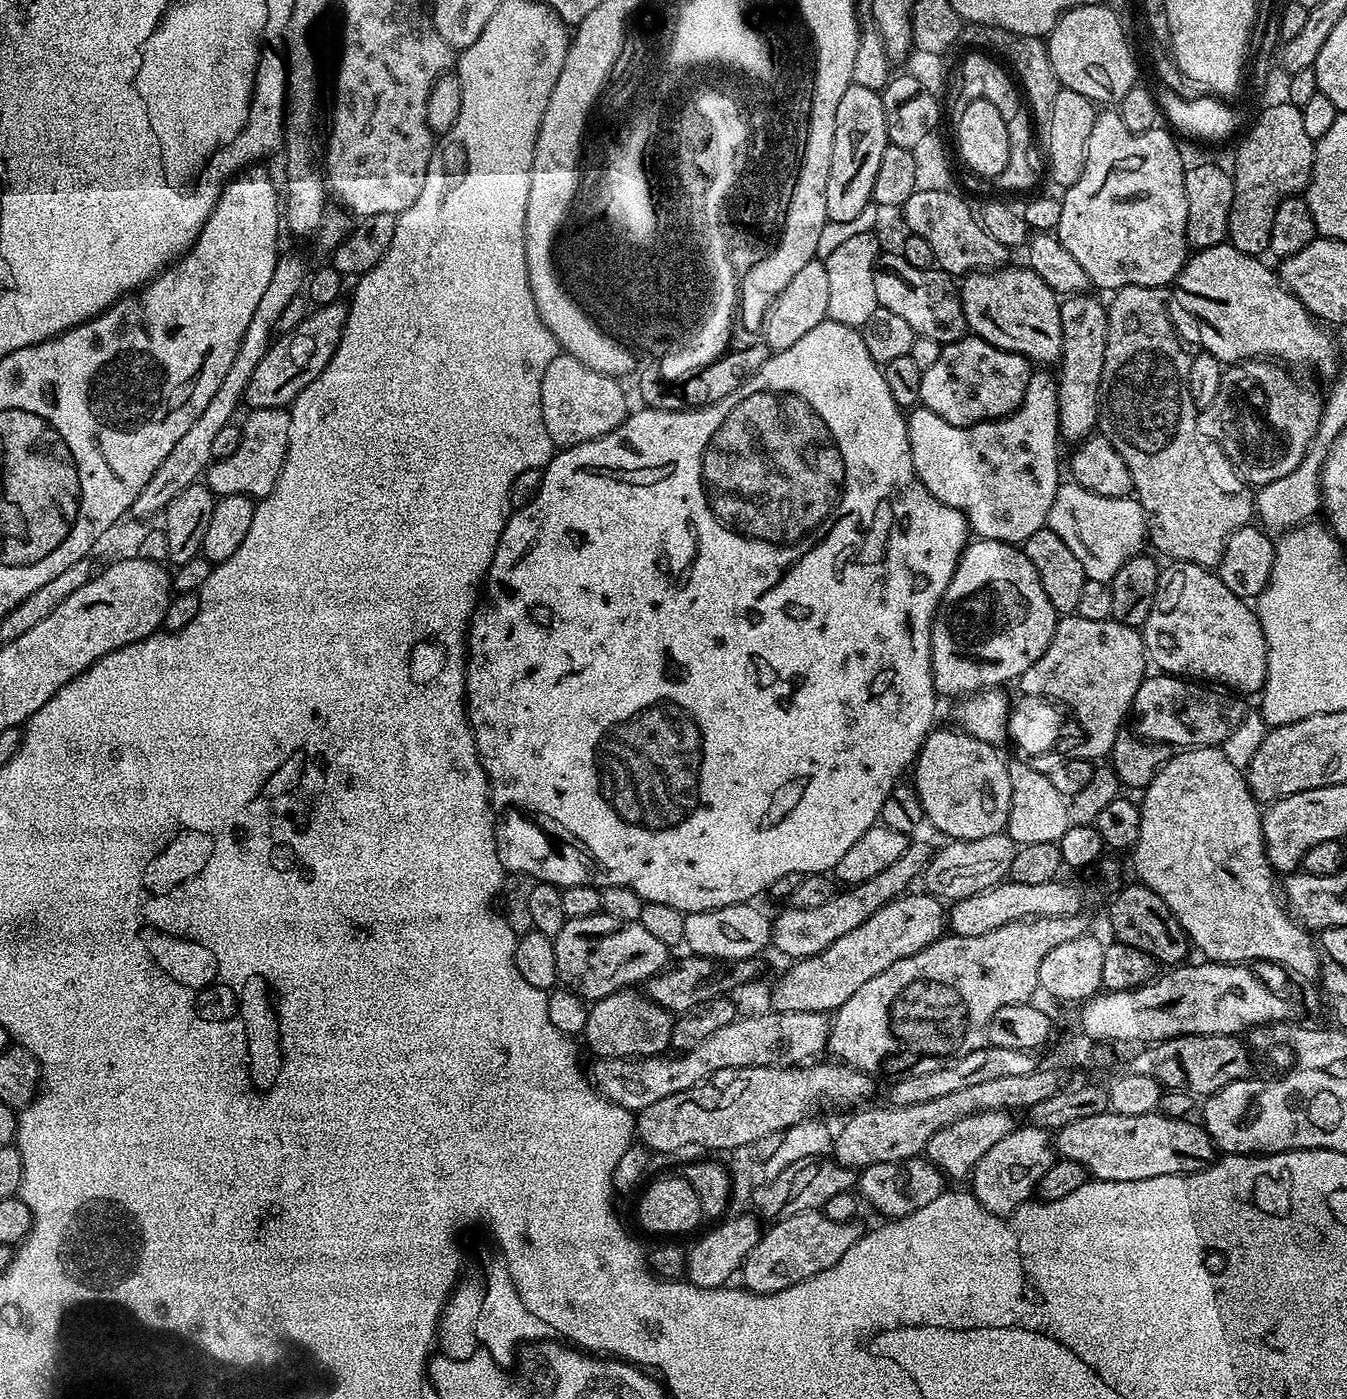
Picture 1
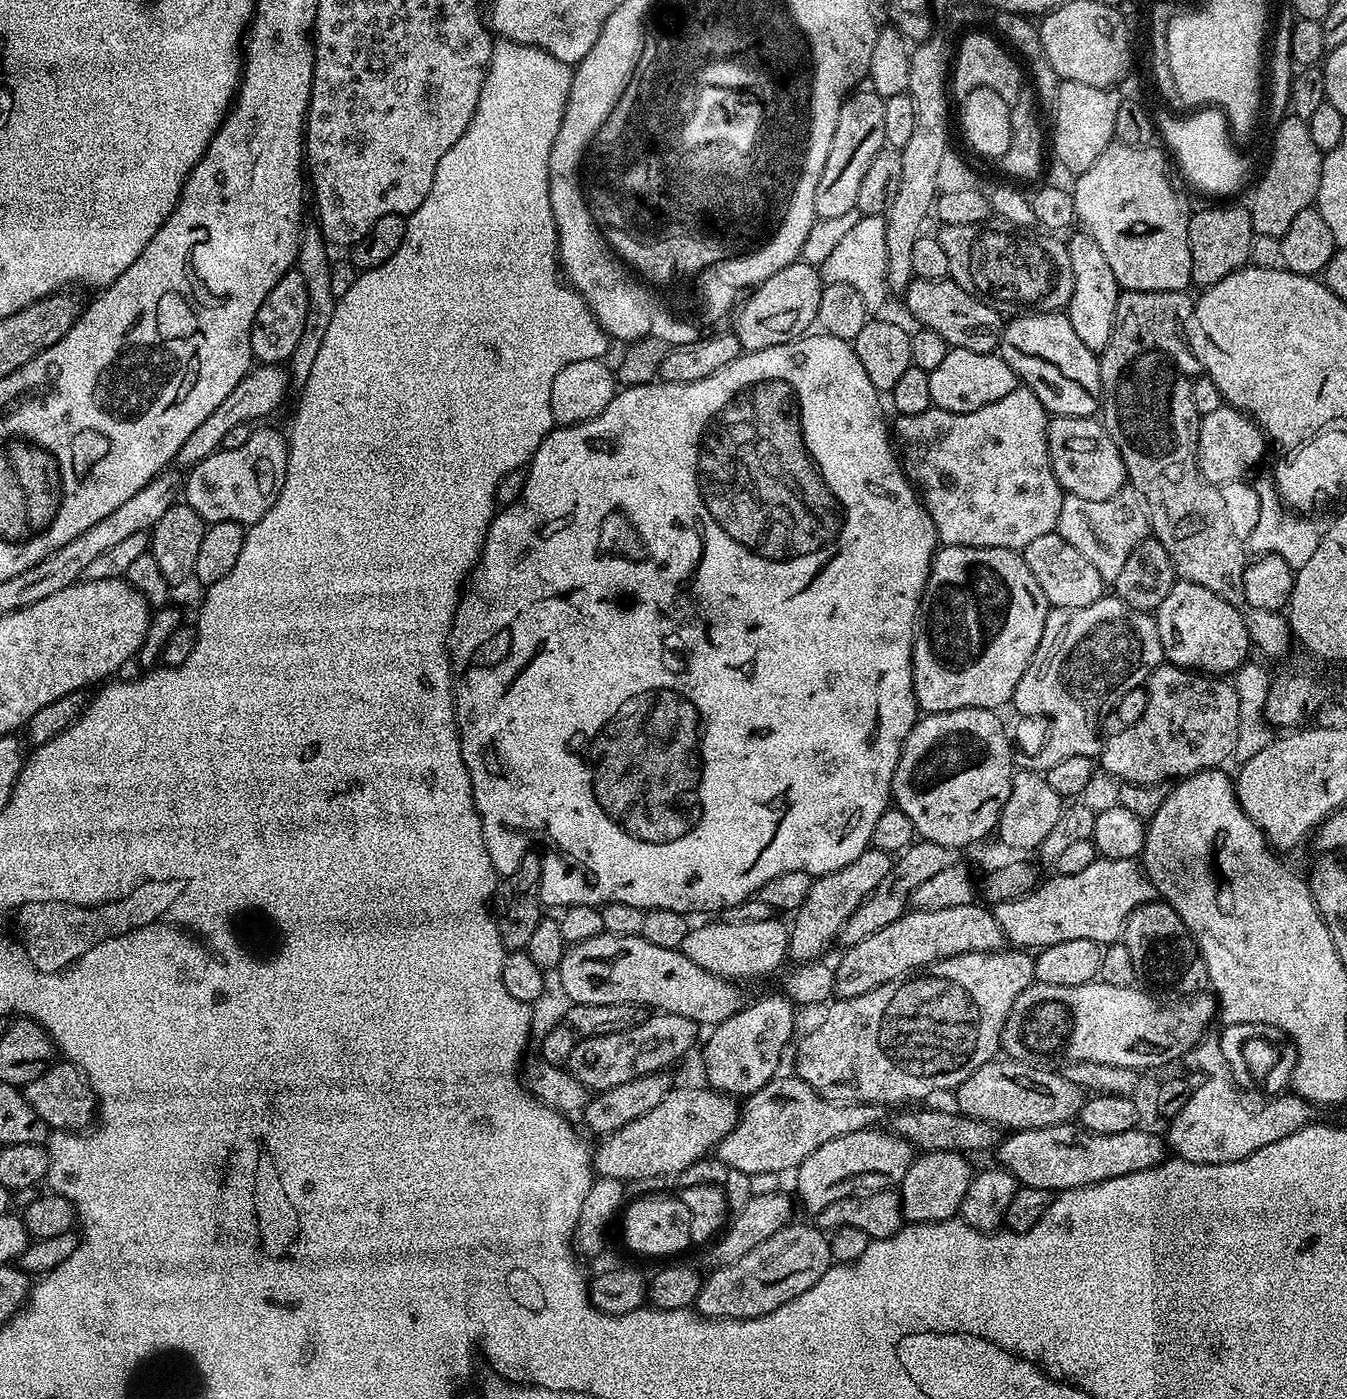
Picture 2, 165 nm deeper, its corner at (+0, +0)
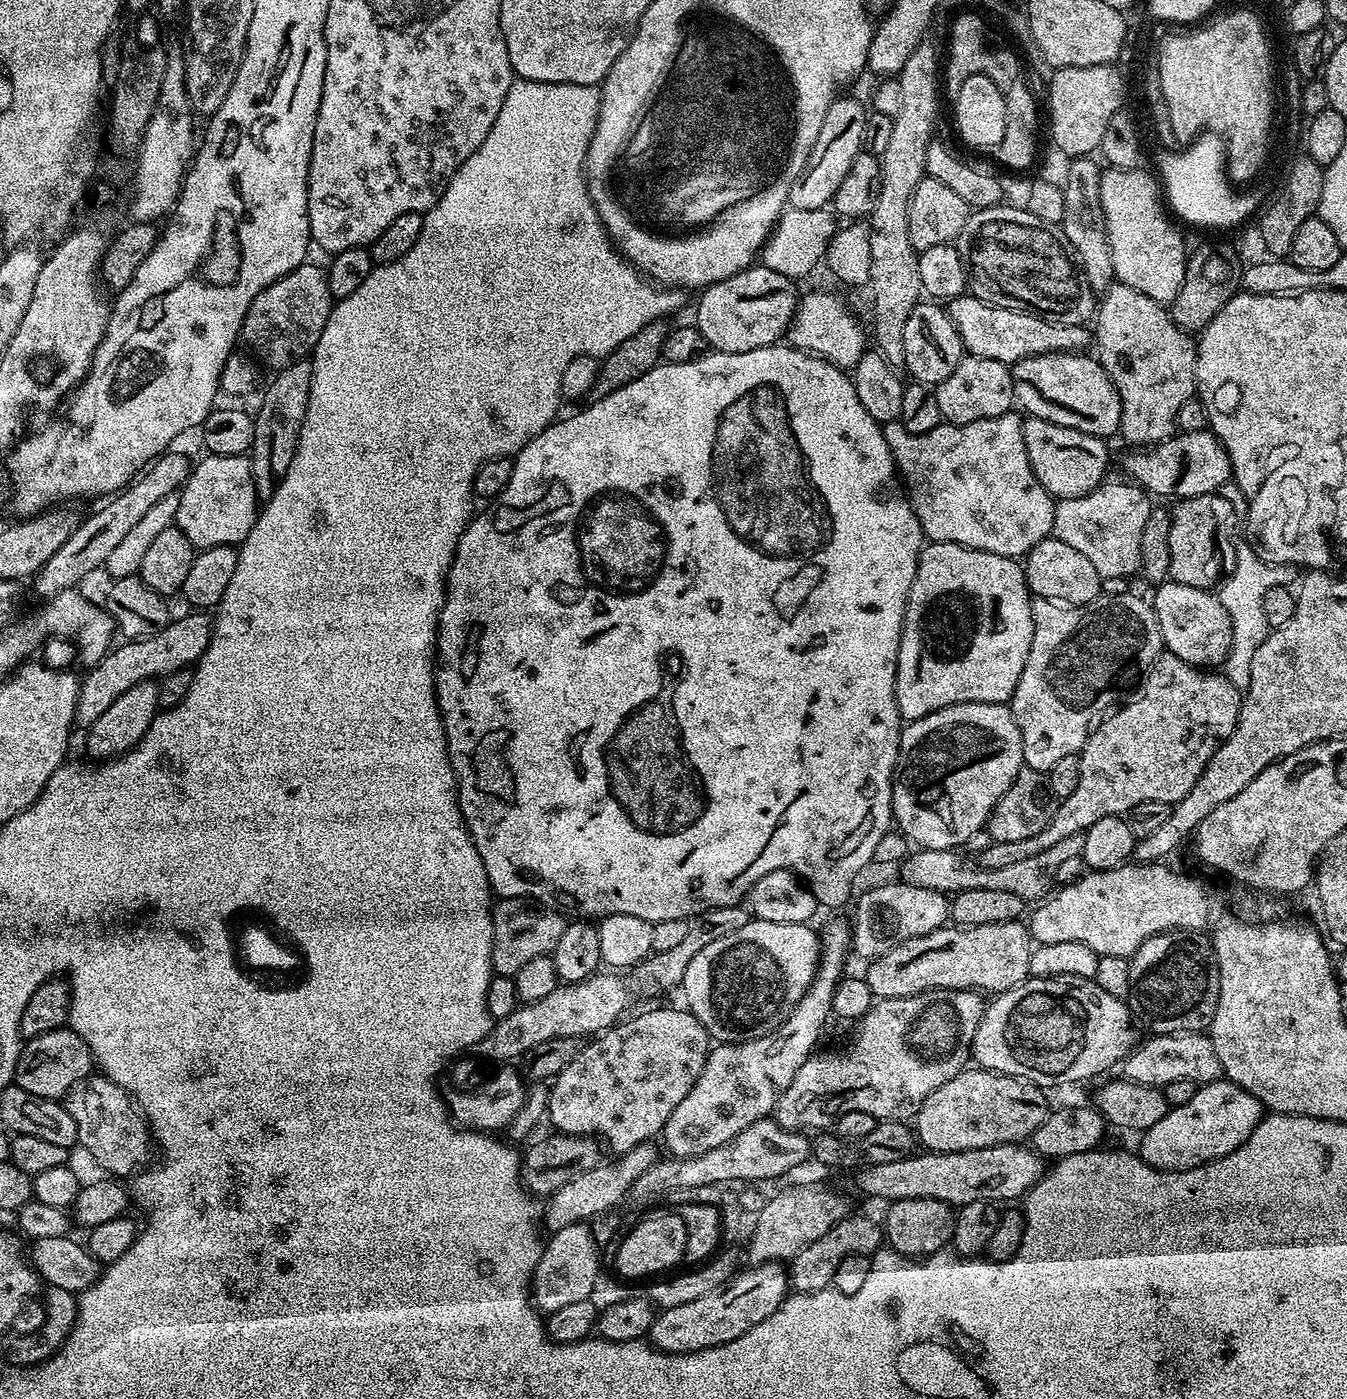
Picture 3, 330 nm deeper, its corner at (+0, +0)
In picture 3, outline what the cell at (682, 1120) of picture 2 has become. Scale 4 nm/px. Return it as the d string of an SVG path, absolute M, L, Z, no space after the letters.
M652 1142L639 1144L634 1146L634 1150L623 1153L617 1159L620 1160L617 1164L601 1162L582 1174L572 1176L570 1182L553 1192L547 1201L542 1212L543 1223L547 1227L549 1224L552 1232L557 1232L571 1224L591 1221L591 1216L600 1216L603 1212L610 1211L619 1200L621 1203L627 1197L630 1186L636 1181L638 1174L646 1174L646 1170L650 1170L650 1166L656 1163L658 1153L654 1145Z

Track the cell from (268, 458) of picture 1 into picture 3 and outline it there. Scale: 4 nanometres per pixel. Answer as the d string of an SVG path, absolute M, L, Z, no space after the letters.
M205 455L200 465L193 467L188 481L178 495L178 514L175 527L190 538L190 542L199 550L210 546L239 546L252 533L252 527L258 515L258 497L254 486L252 461L243 456Z

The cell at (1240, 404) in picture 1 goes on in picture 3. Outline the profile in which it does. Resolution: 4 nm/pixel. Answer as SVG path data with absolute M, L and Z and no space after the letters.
M1210 430L1180 432L1161 444L1153 444L1147 450L1128 450L1122 460L1124 472L1131 483L1145 492L1171 498L1194 498L1219 493L1223 484L1232 480L1232 463L1221 446L1220 439Z

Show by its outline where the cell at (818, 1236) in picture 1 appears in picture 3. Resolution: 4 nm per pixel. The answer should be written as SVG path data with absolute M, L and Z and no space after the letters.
M783 1263L748 1266L745 1272L737 1271L723 1288L710 1290L710 1294L702 1294L694 1302L663 1309L652 1324L650 1343L662 1352L686 1354L734 1342L734 1338L742 1338L746 1330L770 1318L789 1294L790 1272Z

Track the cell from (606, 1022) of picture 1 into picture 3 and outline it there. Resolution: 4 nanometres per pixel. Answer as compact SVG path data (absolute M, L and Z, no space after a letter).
M652 1008L637 1016L629 1015L607 1032L589 1039L589 1044L581 1047L570 1066L551 1081L547 1119L552 1120L556 1127L553 1129L565 1136L599 1138L616 1154L629 1152L634 1146L659 1137L664 1131L664 1123L670 1114L674 1114L674 1106L678 1106L678 1102L690 1094L690 1086L698 1082L698 1074L702 1074L702 1066L706 1066L710 1051L710 1037L702 1022L698 1022L692 1012L680 1008Z

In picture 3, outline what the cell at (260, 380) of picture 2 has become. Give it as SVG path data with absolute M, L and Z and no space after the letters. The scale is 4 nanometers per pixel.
M176 450L169 451L163 456L156 457L147 469L140 473L126 488L120 489L111 498L105 499L104 504L93 516L85 515L80 525L58 546L54 558L46 562L36 571L34 583L40 598L51 598L59 592L73 591L82 578L92 570L104 567L106 558L122 543L122 537L132 527L142 522L142 517L157 504L166 498L166 494L177 494L188 481L190 463L184 456L179 456Z

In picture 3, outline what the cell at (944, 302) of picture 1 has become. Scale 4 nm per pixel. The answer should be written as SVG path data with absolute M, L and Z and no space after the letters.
M971 294L955 296L953 300L947 301L946 307L948 316L962 338L965 353L982 358L994 358L994 362L1002 362L1009 366L1038 354L1051 352L1084 354L1094 344L1094 332L1091 327L1083 324L1055 324L1045 316L1035 316L1029 312L987 304Z

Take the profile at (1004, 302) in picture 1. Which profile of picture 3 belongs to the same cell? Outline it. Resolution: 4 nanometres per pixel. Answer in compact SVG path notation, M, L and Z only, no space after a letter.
M1079 352L1038 354L1011 365L1015 403L1025 408L1028 416L1066 426L1091 436L1109 438L1120 430L1122 402L1114 382L1100 365L1099 359Z

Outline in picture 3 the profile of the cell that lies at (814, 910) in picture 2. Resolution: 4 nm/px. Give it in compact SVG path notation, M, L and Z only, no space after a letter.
M830 921L824 932L822 928L819 938L820 965L816 967L806 994L802 994L790 1018L768 1036L741 1044L717 1043L709 1051L706 1066L702 1066L702 1074L698 1074L698 1082L690 1086L690 1094L686 1094L686 1098L674 1106L674 1114L670 1114L664 1123L662 1141L668 1147L669 1157L706 1154L706 1150L714 1150L730 1142L730 1138L742 1134L746 1126L775 1113L776 1104L782 1094L786 1094L786 1086L794 1082L794 1074L798 1074L802 1062L806 1062L817 1051L816 1043L828 1024L828 1016L833 1015L834 994L845 975L844 959L850 956L852 947L849 921Z

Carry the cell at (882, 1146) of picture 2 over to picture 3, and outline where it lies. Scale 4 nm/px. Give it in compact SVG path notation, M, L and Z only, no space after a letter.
M796 1184L793 1188L784 1188L777 1196L769 1200L767 1197L755 1213L756 1225L748 1240L748 1256L752 1259L749 1261L753 1265L791 1261L803 1248L810 1246L810 1242L818 1242L818 1238L845 1215L844 1200L832 1188L823 1188L820 1184Z

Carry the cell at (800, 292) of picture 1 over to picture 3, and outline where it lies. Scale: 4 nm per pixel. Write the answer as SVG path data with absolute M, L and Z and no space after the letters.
M761 262L753 263L752 267L735 272L733 276L722 282L714 282L699 293L700 301L696 304L694 326L700 331L702 338L706 338L709 349L718 352L742 354L746 350L773 347L777 342L785 339L788 327L792 325L798 303L796 286L798 286L797 281L786 274L767 268Z

